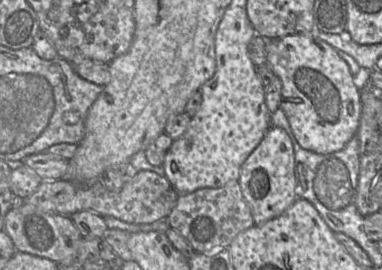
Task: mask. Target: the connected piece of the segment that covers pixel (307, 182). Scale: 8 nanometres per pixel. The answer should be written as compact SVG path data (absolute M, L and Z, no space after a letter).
M278 108L275 112L271 113L271 124L278 128L283 129L290 137L293 143L294 155L295 155L295 175L297 184L295 188L296 194L308 202L310 202L320 214L321 218L328 225L328 227L334 233L343 233L350 237L348 231L357 229L359 234L366 233L364 230L364 218L358 211L356 206L357 200L357 186L358 177L360 170L360 159L359 159L359 140L356 134L342 150L333 152L330 154L317 154L308 150L303 149L296 141L289 121L281 108Z

